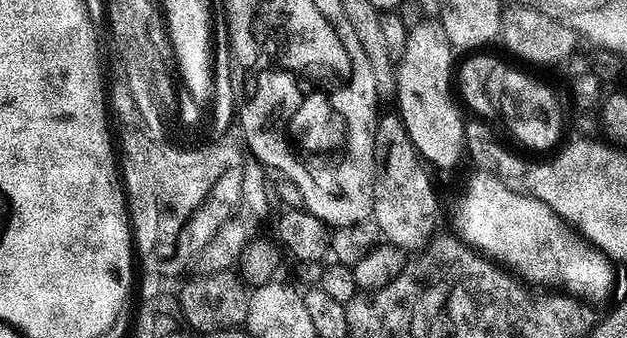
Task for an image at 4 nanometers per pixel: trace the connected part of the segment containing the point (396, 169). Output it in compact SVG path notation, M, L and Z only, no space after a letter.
M398 115L380 116L375 126L375 190L371 211L379 236L386 244L422 251L440 232L439 197L426 168L415 144L407 137L402 119Z

